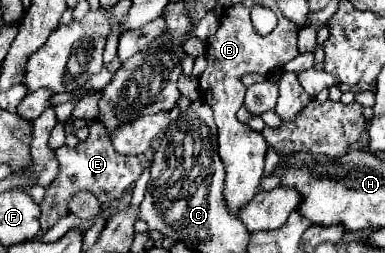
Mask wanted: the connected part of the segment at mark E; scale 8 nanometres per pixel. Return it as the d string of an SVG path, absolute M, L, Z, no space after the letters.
M95 121L89 127L89 139L79 143L77 147L59 147L57 149L57 161L61 163L57 179L51 183L51 187L45 191L45 199L41 203L41 227L43 231L53 227L55 221L59 221L63 215L67 215L67 203L71 201L73 193L79 189L91 191L99 201L115 201L119 199L137 179L139 175L151 167L151 159L145 155L121 155L113 149L111 139L105 131L105 127Z

